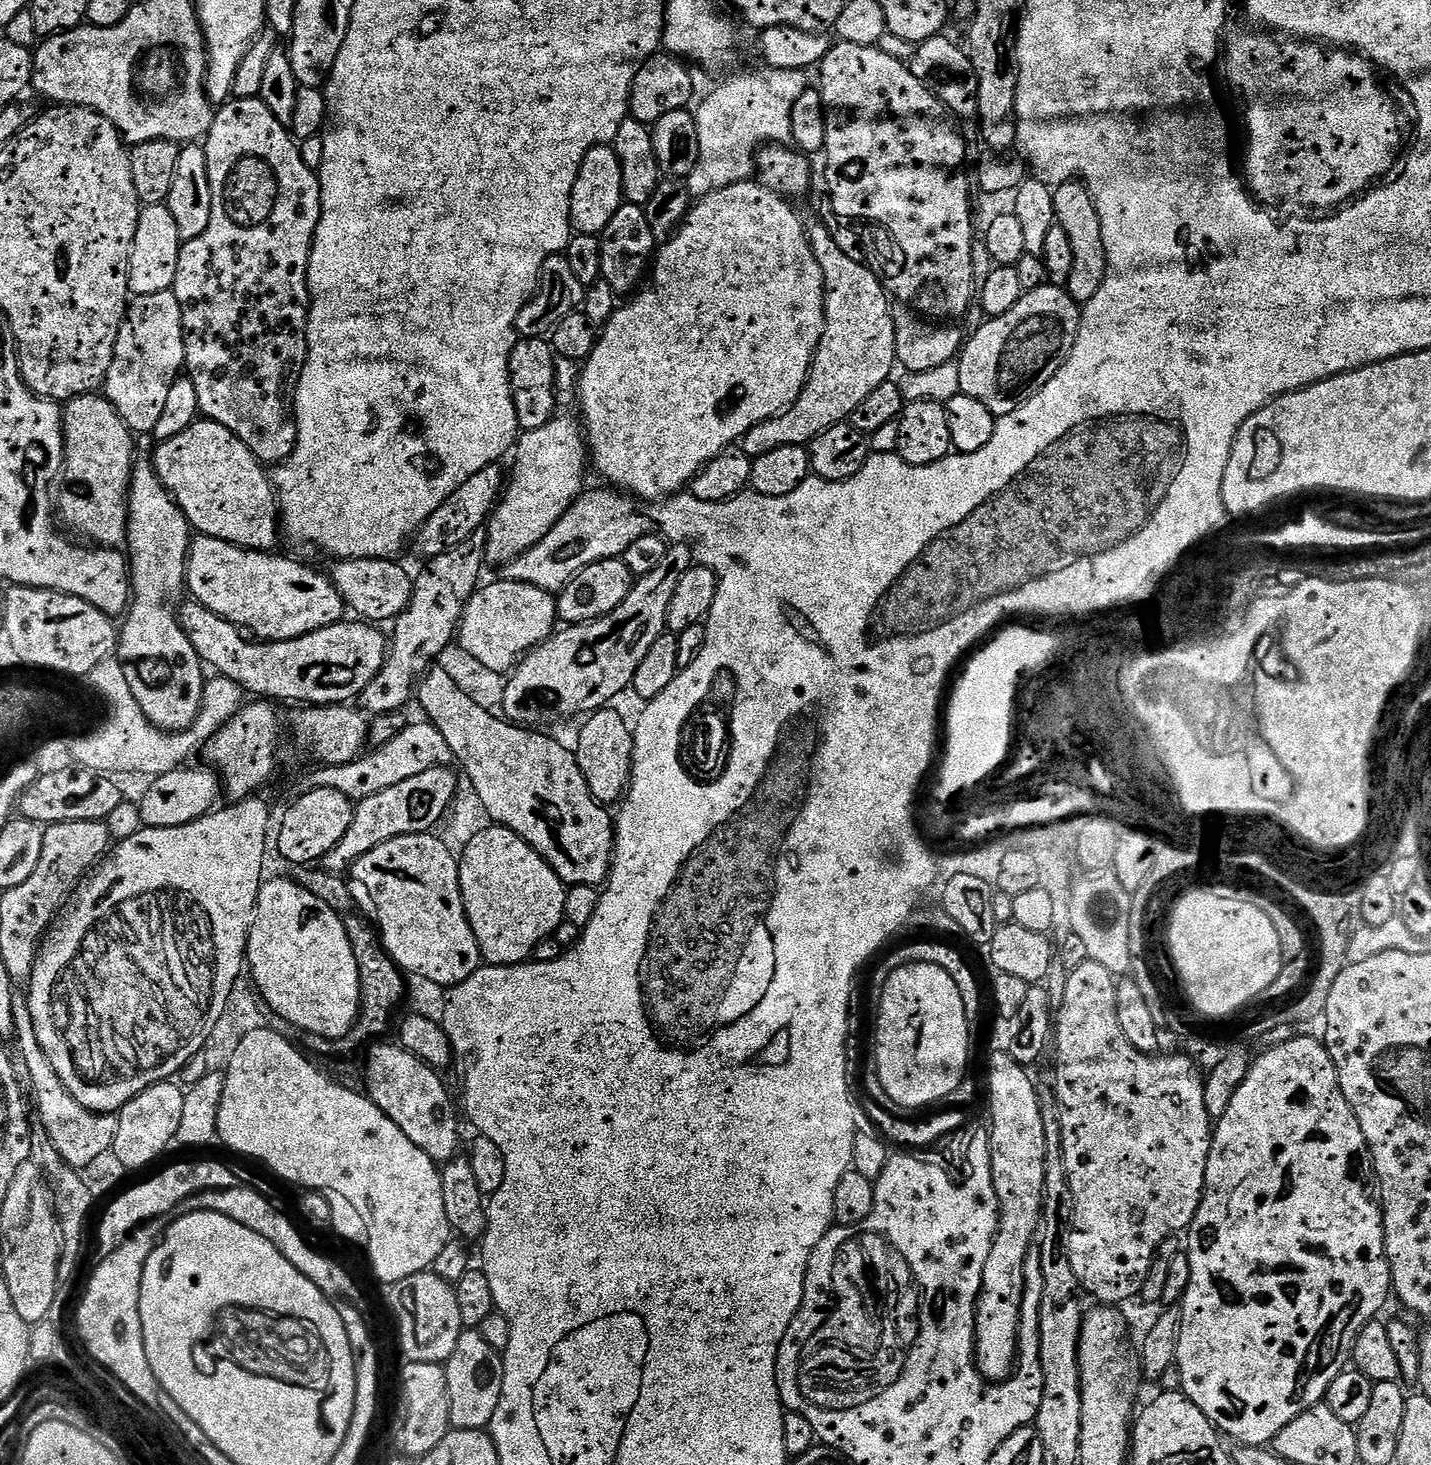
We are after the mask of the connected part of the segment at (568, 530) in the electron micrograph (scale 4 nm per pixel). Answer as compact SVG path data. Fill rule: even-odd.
M612 488L605 489L592 490L588 493L585 491L582 495L579 495L562 516L541 535L541 540L536 545L525 551L525 553L511 559L504 566L507 567L502 572L503 577L507 580L524 581L527 584L536 585L541 589L556 594L568 584L570 578L576 576L586 565L593 564L604 555L607 555L608 550L613 550L611 552L613 555L623 555L628 540L625 537L620 537L622 534L620 528L626 525L631 518L635 501L621 491Z

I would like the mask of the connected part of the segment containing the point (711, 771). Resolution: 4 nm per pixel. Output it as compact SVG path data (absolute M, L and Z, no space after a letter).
M717 682L696 700L697 704L689 706L688 716L680 720L680 732L676 732L676 764L680 764L684 780L696 784L696 788L716 788L732 772L732 756L736 756L736 700L740 700L737 684Z

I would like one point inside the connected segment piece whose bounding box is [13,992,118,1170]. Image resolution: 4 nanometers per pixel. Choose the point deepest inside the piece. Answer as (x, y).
(80, 1136)

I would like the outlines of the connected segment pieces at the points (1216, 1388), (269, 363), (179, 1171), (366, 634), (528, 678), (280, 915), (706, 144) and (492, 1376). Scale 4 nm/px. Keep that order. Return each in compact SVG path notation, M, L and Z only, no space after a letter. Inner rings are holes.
M1296 1036L1296 1037L1294 1037L1294 1038L1293 1038L1293 1040L1288 1040L1288 1041L1286 1041L1286 1042L1285 1042L1285 1044L1276 1044L1276 1045L1274 1045L1274 1046L1273 1046L1273 1048L1272 1048L1272 1049L1270 1049L1270 1050L1269 1050L1269 1052L1264 1052L1264 1053L1262 1053L1262 1054L1261 1054L1261 1056L1260 1056L1260 1057L1258 1057L1258 1058L1257 1058L1257 1060L1256 1060L1256 1057L1255 1057L1255 1059L1253 1059L1253 1060L1252 1060L1252 1061L1251 1061L1251 1064L1250 1064L1250 1067L1249 1067L1249 1069L1248 1069L1248 1073L1247 1073L1247 1074L1246 1074L1246 1078L1245 1078L1245 1079L1244 1079L1244 1081L1243 1081L1243 1082L1241 1082L1241 1083L1240 1083L1240 1085L1239 1085L1239 1086L1238 1086L1238 1090L1237 1090L1237 1091L1236 1091L1236 1093L1235 1093L1235 1094L1234 1094L1234 1098L1230 1098L1230 1106L1226 1106L1226 1114L1222 1114L1222 1118L1221 1118L1221 1119L1220 1119L1220 1121L1218 1121L1218 1123L1217 1123L1217 1124L1216 1124L1216 1125L1215 1125L1215 1128L1214 1128L1214 1131L1213 1131L1213 1133L1212 1133L1212 1149L1211 1149L1211 1150L1210 1150L1210 1158L1209 1158L1209 1159L1208 1159L1208 1161L1207 1161L1207 1162L1206 1162L1206 1182L1205 1182L1205 1183L1204 1183L1204 1196L1203 1196L1203 1197L1202 1197L1202 1199L1201 1199L1201 1200L1200 1200L1200 1205L1199 1205L1199 1206L1198 1206L1198 1210L1197 1210L1197 1211L1196 1211L1196 1213L1195 1213L1195 1214L1194 1214L1194 1218L1193 1218L1193 1219L1192 1219L1192 1224L1191 1224L1191 1225L1190 1225L1190 1227L1189 1227L1189 1228L1188 1228L1188 1229L1187 1229L1187 1230L1186 1230L1186 1255L1187 1255L1187 1258L1188 1258L1188 1261L1189 1261L1189 1262L1190 1262L1190 1282L1189 1282L1189 1283L1188 1283L1188 1288L1187 1288L1187 1289L1186 1289L1186 1291L1184 1291L1184 1298L1183 1298L1183 1301L1182 1301L1182 1303L1181 1303L1181 1304L1180 1304L1180 1305L1179 1305L1179 1310L1180 1310L1180 1337L1179 1337L1179 1338L1178 1338L1178 1350L1177 1350L1177 1351L1176 1351L1176 1363L1175 1363L1175 1367L1177 1367L1177 1368L1179 1368L1179 1369L1180 1369L1180 1387L1181 1387L1181 1389L1182 1389L1182 1391L1183 1391L1183 1393L1184 1393L1184 1395L1185 1395L1185 1396L1187 1396L1187 1398L1188 1398L1188 1400L1189 1400L1189 1401L1190 1401L1190 1402L1194 1402L1194 1406L1198 1406L1198 1410L1202 1410L1202 1414L1206 1414L1206 1418L1210 1418L1210 1422L1211 1422L1211 1423L1212 1423L1212 1425L1213 1425L1213 1426L1215 1426L1215 1427L1216 1427L1216 1428L1217 1428L1217 1430L1219 1430L1219 1431L1220 1431L1220 1432L1221 1432L1221 1433L1223 1433L1223 1435L1224 1435L1224 1436L1225 1436L1225 1437L1228 1437L1228 1436L1233 1436L1233 1438L1234 1438L1234 1439L1236 1439L1236 1441L1235 1441L1235 1443L1236 1443L1236 1444L1237 1444L1237 1445L1242 1445L1242 1444L1250 1444L1250 1445L1253 1445L1253 1446L1268 1446L1268 1445L1271 1445L1271 1442L1272 1442L1272 1439L1274 1439L1274 1437L1275 1437L1275 1436L1277 1436L1277 1434L1278 1434L1278 1433L1279 1433L1279 1432L1280 1432L1280 1431L1281 1431L1281 1430L1282 1430L1282 1426L1290 1426L1290 1422L1294 1422L1294 1418L1298 1418L1298 1414L1302 1414L1302 1413L1303 1413L1303 1412L1305 1412L1305 1411L1306 1411L1306 1410L1310 1410L1310 1409L1311 1409L1311 1408L1312 1408L1312 1407L1313 1407L1313 1406L1314 1406L1314 1405L1316 1405L1316 1404L1319 1404L1319 1403L1321 1403L1321 1401L1323 1401L1323 1400L1324 1400L1324 1399L1325 1399L1325 1397L1327 1397L1327 1395L1328 1395L1328 1387L1329 1387L1329 1386L1330 1386L1330 1382L1334 1382L1334 1378L1338 1378L1338 1374L1339 1374L1339 1373L1340 1373L1340 1372L1342 1372L1342 1371L1345 1371L1345 1369L1347 1369L1347 1368L1348 1368L1348 1367L1349 1367L1349 1364L1350 1364L1350 1361L1351 1361L1351 1360L1352 1360L1352 1347L1353 1347L1353 1346L1354 1346L1354 1345L1356 1345L1356 1339L1357 1339L1357 1338L1358 1338L1358 1337L1360 1337L1360 1331L1361 1331L1361 1330L1362 1330L1362 1329L1363 1329L1363 1328L1365 1328L1365 1326L1367 1326L1367 1325L1368 1325L1368 1324L1369 1324L1369 1323L1370 1323L1370 1321L1371 1321L1371 1320L1375 1320L1375 1319L1377 1319L1377 1317L1379 1317L1379 1316L1380 1316L1380 1315L1381 1315L1381 1314L1380 1314L1380 1313L1379 1313L1379 1312L1380 1312L1380 1311L1382 1311L1382 1310L1383 1310L1383 1308L1384 1308L1384 1303L1386 1303L1386 1302L1387 1302L1387 1300L1388 1300L1388 1296L1389 1296L1389 1300L1390 1300L1390 1293L1391 1293L1391 1292L1392 1292L1392 1275L1391 1275L1391 1274L1390 1274L1390 1266L1389 1266L1389 1265L1388 1265L1388 1255L1387 1255L1387 1254L1386 1254L1386 1242L1385 1242L1385 1241L1384 1241L1384 1210L1383 1210L1383 1207L1382 1207L1382 1201L1381 1201L1381 1199L1380 1199L1380 1197L1379 1197L1379 1195L1378 1195L1378 1192L1377 1192L1377 1188L1378 1188L1378 1185L1377 1185L1377 1183L1376 1183L1376 1181L1375 1181L1375 1179L1374 1179L1374 1173L1373 1173L1373 1170L1372 1170L1372 1155L1371 1155L1371 1154L1370 1154L1370 1150L1369 1150L1369 1149L1368 1149L1368 1143L1367 1143L1367 1142L1366 1142L1366 1138L1365 1138L1365 1137L1364 1137L1364 1135L1363 1135L1363 1134L1362 1134L1362 1126L1358 1126L1358 1118L1354 1118L1354 1110L1350 1110L1350 1106L1349 1106L1349 1105L1348 1105L1348 1103L1347 1103L1347 1102L1346 1102L1346 1098L1345 1098L1345 1097L1344 1097L1344 1095L1343 1095L1343 1094L1342 1094L1342 1090L1341 1090L1341 1089L1340 1089L1340 1083L1339 1083L1339 1082L1338 1082L1338 1074L1337 1074L1337 1073L1336 1073L1336 1071L1335 1071L1335 1070L1334 1070L1334 1062L1333 1062L1333 1061L1332 1061L1332 1059L1331 1059L1331 1058L1330 1058L1330 1054L1329 1054L1329 1053L1328 1053L1328 1051L1326 1051L1326 1049L1325 1049L1325 1048L1324 1048L1324 1045L1323 1045L1323 1043L1321 1043L1321 1041L1320 1041L1320 1040L1319 1040L1319 1039L1317 1039L1317 1037L1316 1037L1316 1040L1315 1040L1315 1038L1314 1038L1314 1037L1312 1037L1312 1036Z
M259 98L255 100L237 100L229 99L228 103L221 104L215 109L212 117L212 125L208 131L206 139L203 141L202 147L206 154L206 170L210 176L210 186L212 187L212 205L210 206L210 226L206 226L206 230L202 230L202 234L193 240L183 241L180 249L180 257L178 258L178 274L176 275L176 283L174 291L178 298L178 306L182 306L182 326L184 327L184 368L186 369L187 379L194 382L194 390L198 390L198 406L201 413L207 419L218 422L222 426L226 426L226 430L230 430L238 438L242 438L242 442L246 442L246 446L257 458L265 465L276 466L288 459L292 455L294 440L291 435L280 436L284 432L284 415L289 415L290 408L284 405L284 395L291 393L295 389L298 379L298 373L304 366L304 360L308 357L308 306L310 297L308 294L308 263L310 262L310 254L312 253L312 239L316 233L316 227L320 221L320 178L313 169L306 166L306 162L302 162L300 157L300 149L297 141L294 139L291 131L282 123L278 122L278 118L274 118L274 114L270 114L270 110L266 110L266 106Z
M184 1160L161 1170L157 1176L128 1188L108 1209L100 1220L101 1253L112 1252L138 1228L159 1221L159 1216L171 1217L179 1204L188 1204L206 1191L230 1190L238 1184L238 1178L220 1160Z
M189 599L187 603L182 606L179 605L178 619L186 638L190 638L190 646L194 646L194 650L200 655L201 661L213 673L232 679L245 693L253 692L253 697L256 698L267 698L272 702L297 700L300 706L347 705L361 695L363 689L378 675L384 664L386 636L384 638L383 634L376 629L379 627L372 622L356 622L360 624L337 622L322 630L314 630L302 638L257 642L245 635L237 625L231 624L229 620L218 614L214 614L196 600Z
M669 547L662 566L639 577L630 594L610 614L589 624L561 627L551 639L533 648L507 677L503 715L522 728L544 730L547 724L591 714L612 702L619 692L628 692L646 652L666 632L666 614L674 586L678 586L678 578L686 574L689 566L687 547Z
M265 879L256 899L252 929L248 931L246 968L259 999L272 1007L288 1024L300 1032L314 1034L321 1041L339 1042L353 1031L360 1016L360 971L350 950L341 913L336 913L320 896L292 880Z
M765 67L762 72L742 72L728 77L701 102L694 110L695 126L698 133L698 158L694 170L687 178L689 185L705 188L724 187L747 181L755 173L755 157L760 145L765 143L792 144L790 110L800 94L808 87L806 70L774 70Z
M465 1330L458 1338L458 1346L454 1346L454 1354L450 1354L444 1364L444 1369L452 1428L475 1432L487 1429L502 1398L504 1361L501 1353L496 1352L494 1346L490 1346L490 1342L486 1342L478 1330Z

